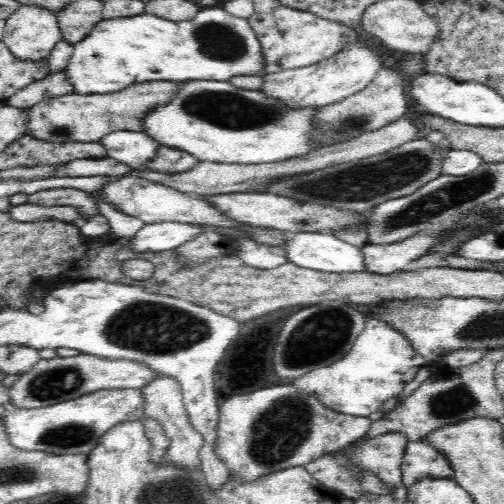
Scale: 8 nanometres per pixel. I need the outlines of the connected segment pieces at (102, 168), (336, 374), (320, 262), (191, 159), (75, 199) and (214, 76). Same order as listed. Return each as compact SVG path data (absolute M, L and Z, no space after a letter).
M106 157L74 159L55 165L56 177L109 176L118 177L132 172L133 168L118 160Z
M368 316L366 327L350 352L330 366L310 370L308 374L295 378L292 386L304 394L312 394L322 405L342 414L366 416L380 412L384 404L400 394L420 368L428 365L426 359L414 350L414 346L386 321Z
M329 232L294 233L286 239L283 249L288 262L302 268L338 274L358 273L366 270L362 249L336 238Z
M162 145L156 156L148 162L148 169L166 174L180 174L192 170L198 161L198 158L182 149Z
M50 188L40 190L27 196L27 202L38 206L73 206L77 208L85 218L98 216L100 209L94 197L86 191L76 188Z
M216 5L201 7L194 18L174 22L150 13L102 19L74 45L66 77L78 94L108 94L148 81L227 81L232 76L261 75L266 59L248 18L238 17Z

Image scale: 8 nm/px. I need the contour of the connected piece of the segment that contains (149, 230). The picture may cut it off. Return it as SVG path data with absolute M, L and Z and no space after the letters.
M156 222L145 224L133 237L131 237L131 250L142 252L156 252L173 250L185 242L196 238L201 232L206 231L201 225Z

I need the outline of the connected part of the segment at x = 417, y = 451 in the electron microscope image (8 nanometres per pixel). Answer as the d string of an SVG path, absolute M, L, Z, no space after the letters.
M409 441L401 461L401 477L404 486L412 486L422 477L452 479L454 476L449 460L429 442Z

